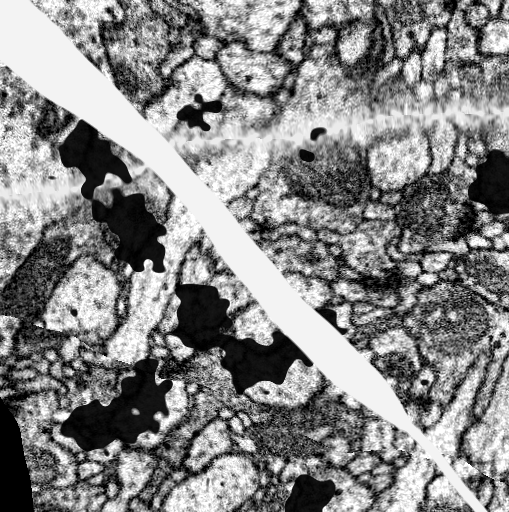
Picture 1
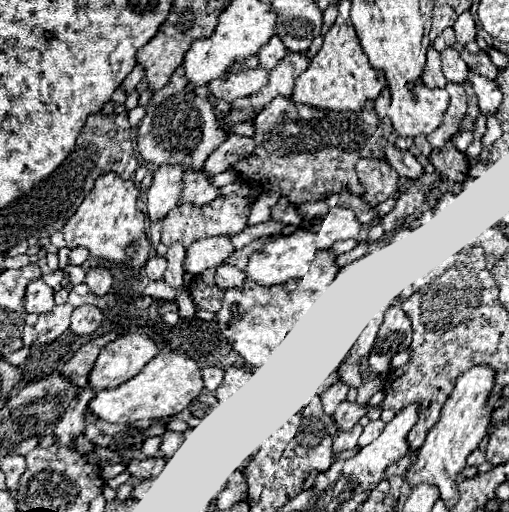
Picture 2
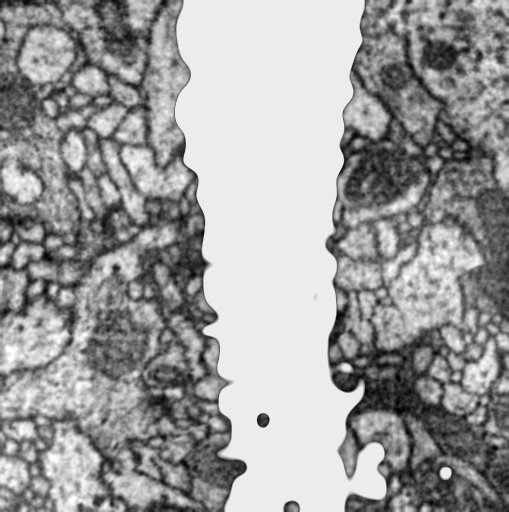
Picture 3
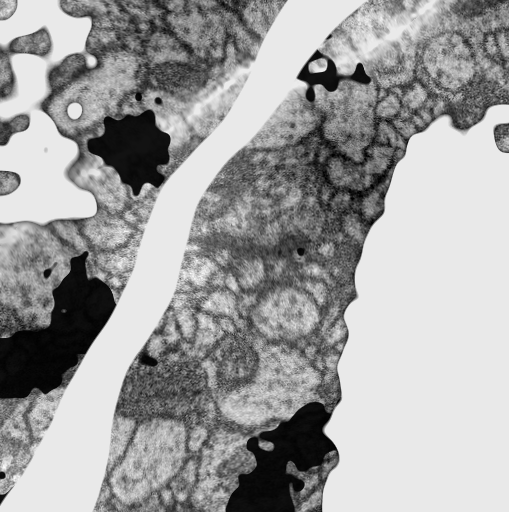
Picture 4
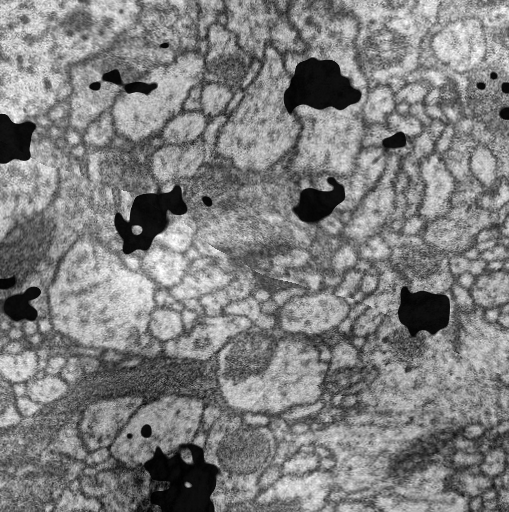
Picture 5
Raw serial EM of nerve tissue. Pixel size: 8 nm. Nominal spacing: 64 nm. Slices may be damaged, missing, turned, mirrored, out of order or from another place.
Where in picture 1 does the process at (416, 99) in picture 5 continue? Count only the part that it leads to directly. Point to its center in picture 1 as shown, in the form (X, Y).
(434, 59)

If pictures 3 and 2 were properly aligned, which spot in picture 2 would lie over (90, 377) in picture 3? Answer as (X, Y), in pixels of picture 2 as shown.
(464, 328)

